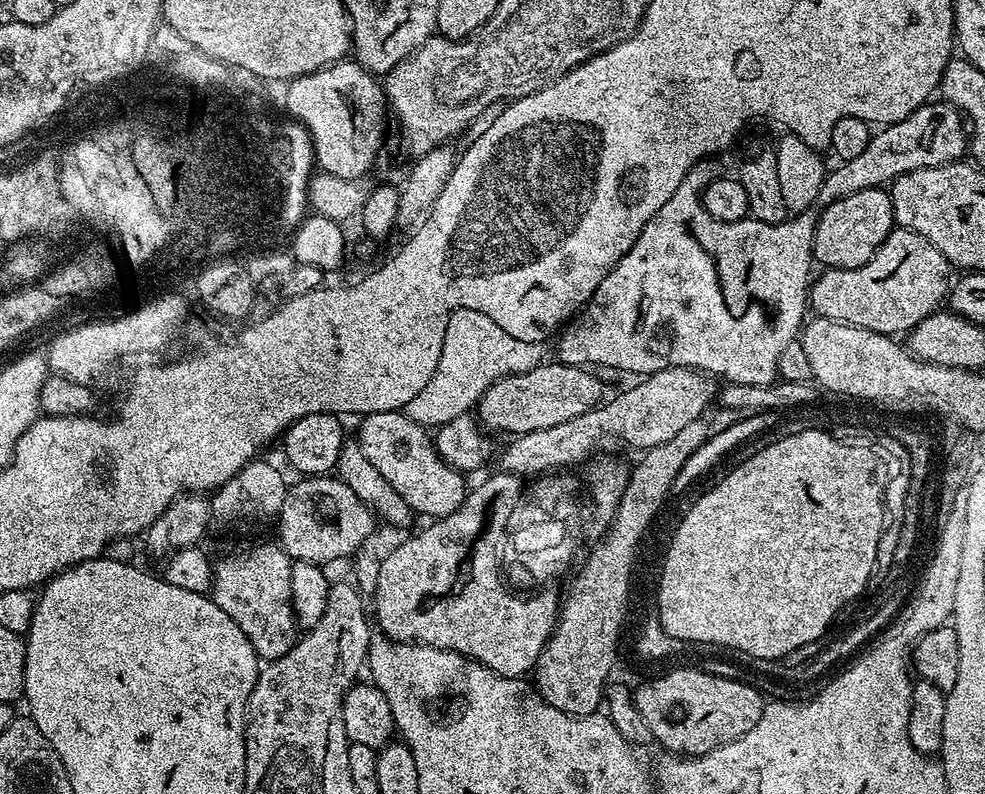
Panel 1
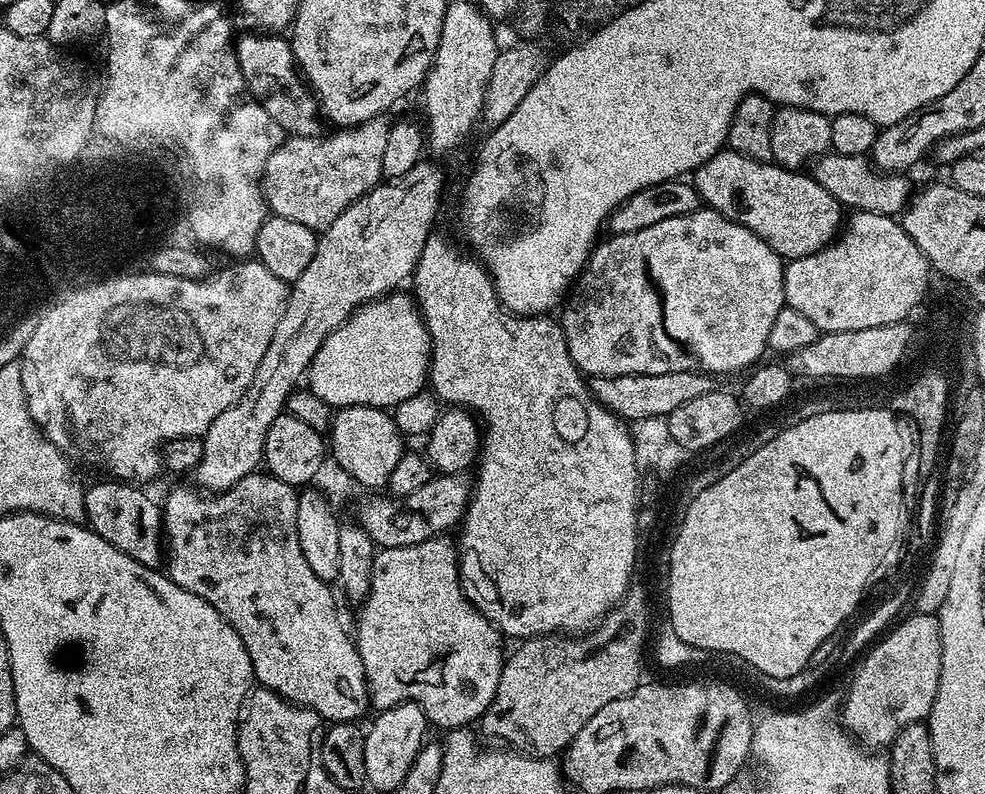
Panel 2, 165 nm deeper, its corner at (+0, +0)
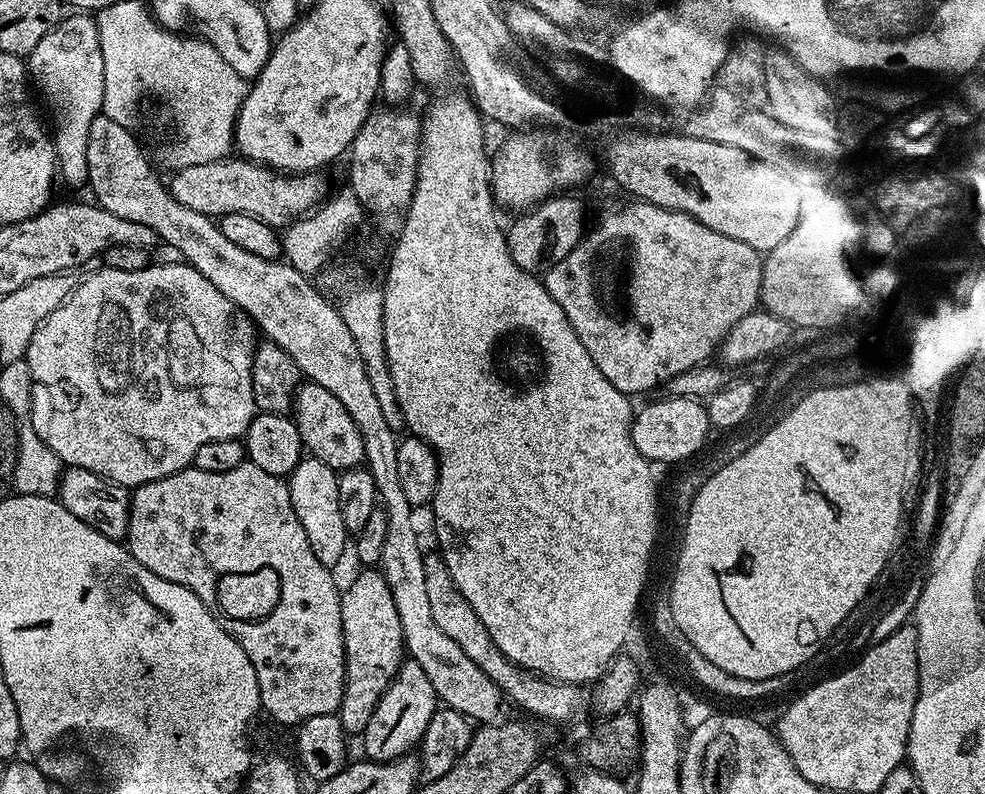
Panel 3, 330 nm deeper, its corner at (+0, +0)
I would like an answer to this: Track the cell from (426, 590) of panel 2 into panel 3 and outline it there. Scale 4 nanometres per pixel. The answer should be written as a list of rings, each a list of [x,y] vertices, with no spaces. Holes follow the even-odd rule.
[[[368,566],[343,589],[340,597],[342,634],[344,635],[344,693],[338,713],[345,733],[363,733],[382,694],[392,684],[406,659],[404,635],[398,622],[398,610],[390,598],[384,573]]]

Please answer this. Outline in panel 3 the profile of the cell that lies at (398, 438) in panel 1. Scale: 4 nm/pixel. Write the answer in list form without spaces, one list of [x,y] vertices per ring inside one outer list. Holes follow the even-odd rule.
[[[311,382],[301,383],[295,391],[294,419],[307,451],[315,459],[326,462],[326,466],[347,470],[357,467],[364,460],[362,434],[358,432],[354,418],[346,414],[346,406],[342,406],[330,390],[322,390],[322,386]]]

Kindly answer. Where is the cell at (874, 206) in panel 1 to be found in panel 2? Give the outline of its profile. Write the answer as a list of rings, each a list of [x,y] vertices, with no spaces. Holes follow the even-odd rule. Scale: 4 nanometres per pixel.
[[[721,150],[694,173],[701,201],[711,211],[744,224],[785,261],[821,252],[836,239],[842,228],[842,206],[811,175],[782,168],[775,162],[746,158],[731,150]]]

